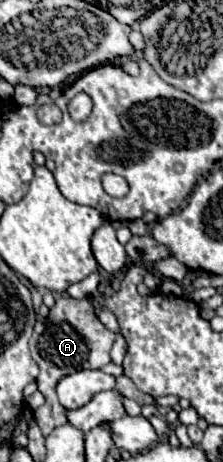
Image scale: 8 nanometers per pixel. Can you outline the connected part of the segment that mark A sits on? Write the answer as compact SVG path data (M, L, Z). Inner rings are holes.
M63 296L57 300L57 304L51 308L47 318L39 318L35 324L35 332L29 340L31 348L31 358L39 366L39 376L37 376L37 388L45 396L45 404L33 410L33 416L41 428L41 432L47 436L55 426L67 424L67 414L65 408L57 400L55 384L63 376L69 376L71 372L77 370L87 370L87 368L103 368L105 364L111 362L111 346L115 342L115 334L109 332L93 314L91 304L87 300L75 300L71 296Z

